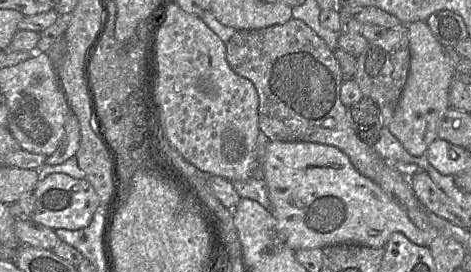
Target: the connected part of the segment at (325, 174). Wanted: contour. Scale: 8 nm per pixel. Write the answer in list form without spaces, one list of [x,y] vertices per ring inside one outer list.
[[[271,141],[266,149],[263,179],[268,188],[271,213],[276,220],[276,239],[296,251],[335,244],[384,247],[394,232],[403,233],[413,243],[429,248],[430,236],[415,226],[407,213],[376,182],[362,175],[339,148],[316,142]]]

